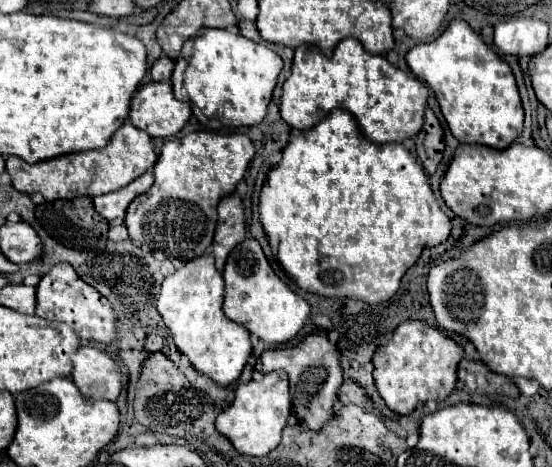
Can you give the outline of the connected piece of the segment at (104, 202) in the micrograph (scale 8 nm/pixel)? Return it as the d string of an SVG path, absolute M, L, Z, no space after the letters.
M148 170L146 174L132 180L128 186L120 188L120 190L114 190L114 192L108 192L108 194L102 194L102 196L94 196L94 206L96 206L98 214L104 216L106 220L124 218L128 204L136 196L146 192L152 186L152 182L154 182L154 174L152 174L152 170Z

